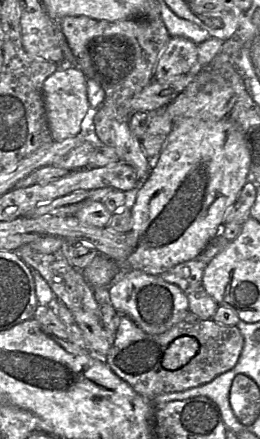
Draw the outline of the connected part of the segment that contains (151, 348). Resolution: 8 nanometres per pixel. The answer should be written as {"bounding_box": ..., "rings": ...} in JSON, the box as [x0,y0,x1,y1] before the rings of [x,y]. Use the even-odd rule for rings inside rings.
{"bounding_box":[104,312,244,400],"rings":[[[187,312],[167,331],[149,335],[127,316],[122,317],[115,332],[113,345],[104,358],[110,369],[143,397],[153,400],[160,394],[180,392],[213,381],[219,375],[232,370],[241,356],[244,338],[236,326],[220,325],[212,319],[203,319]],[[191,337],[197,340],[197,354],[177,370],[165,369],[162,358],[168,346],[177,338]]]}

